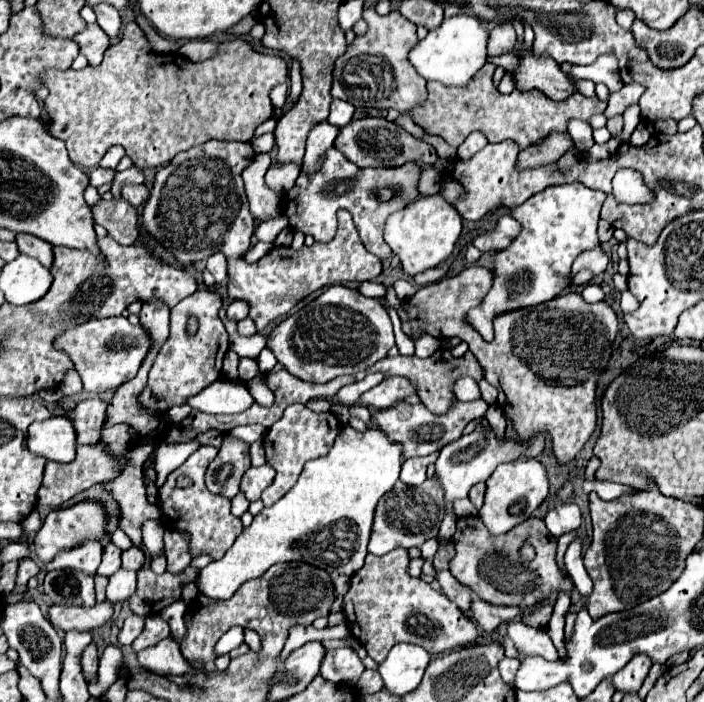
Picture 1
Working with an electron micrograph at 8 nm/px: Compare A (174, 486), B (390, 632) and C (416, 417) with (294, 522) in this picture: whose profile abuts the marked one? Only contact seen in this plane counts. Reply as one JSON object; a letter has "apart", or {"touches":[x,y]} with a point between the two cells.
{"A":{"touches":[230,546]},"B":{"touches":[361,567]},"C":{"touches":[390,439]}}

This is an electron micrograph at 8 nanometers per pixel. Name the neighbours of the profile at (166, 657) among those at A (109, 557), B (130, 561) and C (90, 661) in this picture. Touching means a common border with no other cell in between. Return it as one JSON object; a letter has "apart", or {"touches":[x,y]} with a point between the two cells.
{"A":"apart","B":"apart","C":"apart"}

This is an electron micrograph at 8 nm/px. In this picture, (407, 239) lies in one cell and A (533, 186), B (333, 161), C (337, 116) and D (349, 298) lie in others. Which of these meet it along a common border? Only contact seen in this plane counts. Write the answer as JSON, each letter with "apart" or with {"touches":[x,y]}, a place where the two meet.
{"A":{"touches":[457,210]},"B":{"touches":[388,218]},"C":"apart","D":"apart"}

